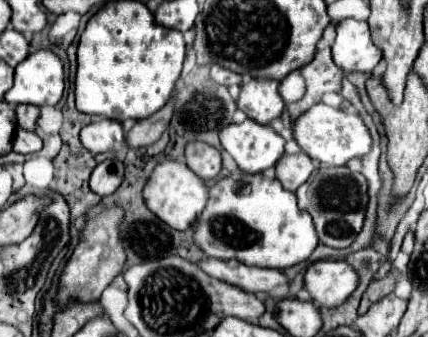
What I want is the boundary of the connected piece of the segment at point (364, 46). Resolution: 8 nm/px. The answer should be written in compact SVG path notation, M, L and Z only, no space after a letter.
M343 19L335 29L337 37L331 47L335 65L343 71L371 73L381 61L381 53L371 41L367 21Z

